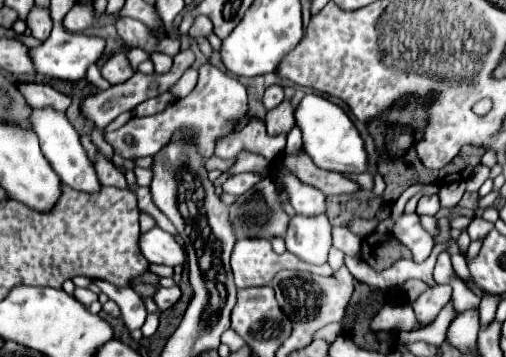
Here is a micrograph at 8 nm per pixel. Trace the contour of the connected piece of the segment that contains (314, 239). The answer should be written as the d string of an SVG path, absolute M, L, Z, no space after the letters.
M326 215L290 219L288 233L284 237L286 249L312 265L324 265L332 249L332 225Z

